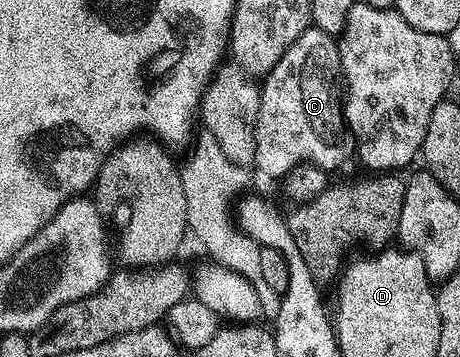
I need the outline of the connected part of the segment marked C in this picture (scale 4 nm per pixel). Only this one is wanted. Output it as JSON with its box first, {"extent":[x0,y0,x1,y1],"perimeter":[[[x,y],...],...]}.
{"extent":[253,28,355,180],"perimeter":[[[310,28],[283,52],[279,64],[266,74],[260,87],[261,103],[257,117],[255,132],[255,156],[253,166],[261,174],[280,180],[288,170],[296,166],[319,166],[326,172],[332,172],[336,166],[341,166],[355,154],[353,132],[350,129],[343,109],[343,75],[341,72],[341,57],[337,47],[338,39],[322,30]]]}

